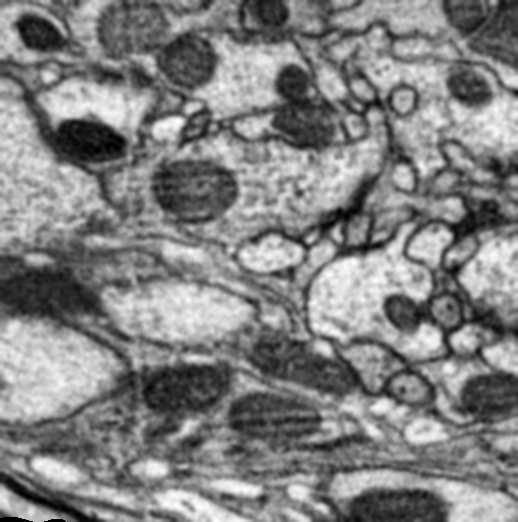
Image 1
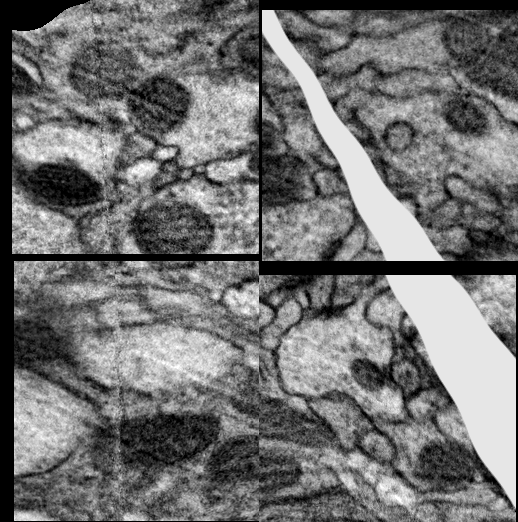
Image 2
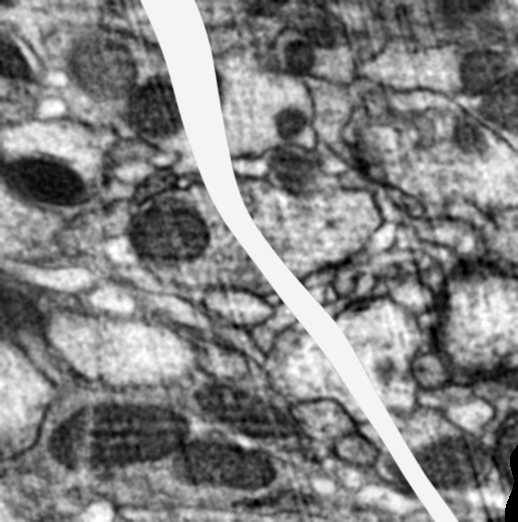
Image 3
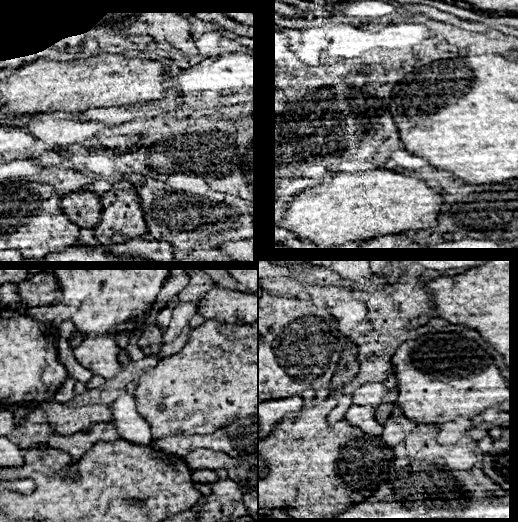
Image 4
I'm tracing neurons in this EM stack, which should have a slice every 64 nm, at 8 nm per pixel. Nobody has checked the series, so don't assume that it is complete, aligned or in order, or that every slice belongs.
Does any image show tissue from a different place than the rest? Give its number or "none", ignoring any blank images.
none

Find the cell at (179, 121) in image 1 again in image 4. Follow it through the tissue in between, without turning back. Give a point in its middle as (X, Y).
(371, 393)

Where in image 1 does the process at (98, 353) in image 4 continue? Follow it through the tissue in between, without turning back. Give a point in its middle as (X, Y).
(432, 241)

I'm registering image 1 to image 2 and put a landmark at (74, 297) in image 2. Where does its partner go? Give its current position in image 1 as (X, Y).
(93, 245)

